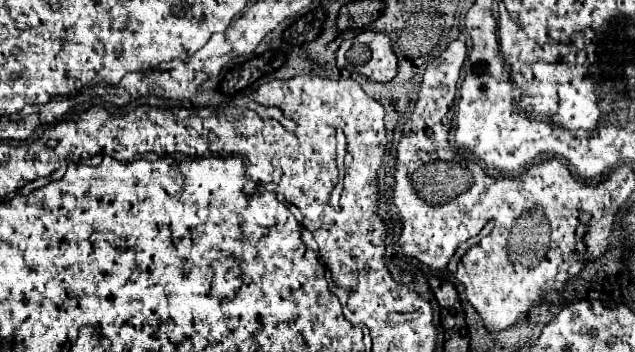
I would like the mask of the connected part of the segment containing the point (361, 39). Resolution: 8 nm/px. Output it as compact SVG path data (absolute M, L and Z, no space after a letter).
M364 31L340 45L336 65L342 71L364 75L372 81L392 81L396 75L396 55L384 33Z

